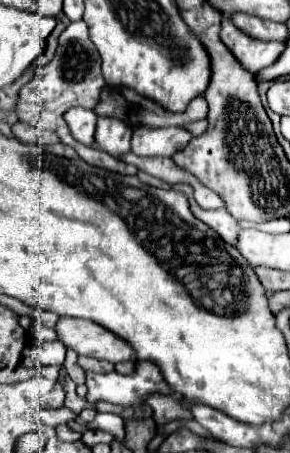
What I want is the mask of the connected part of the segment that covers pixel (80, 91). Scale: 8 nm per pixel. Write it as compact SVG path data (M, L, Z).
M72 22L62 32L60 46L58 46L58 52L52 58L52 62L38 68L34 78L26 86L20 88L18 98L16 98L16 114L18 114L20 122L32 124L36 128L54 130L64 144L76 148L78 156L92 166L98 166L98 168L104 168L110 172L120 172L120 174L136 174L138 170L134 166L124 164L122 160L110 156L108 152L102 152L100 148L90 148L90 146L76 142L72 138L68 126L66 126L66 120L64 120L64 112L68 108L74 108L74 106L82 106L88 110L96 108L96 104L100 100L100 92L104 88L104 78L100 74L100 62L102 60L98 56L98 50L94 48L94 44L88 38L86 24L84 22Z

